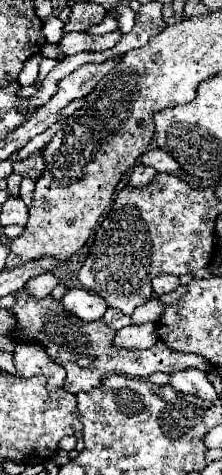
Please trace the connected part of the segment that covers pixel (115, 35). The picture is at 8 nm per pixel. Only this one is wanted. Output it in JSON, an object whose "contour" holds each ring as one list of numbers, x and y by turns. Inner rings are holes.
{"contour":[[114,30,104,36,92,36,86,32,68,32,58,42,58,50,62,54,76,54,76,52,104,52,110,50,118,40,122,38,122,32]]}

